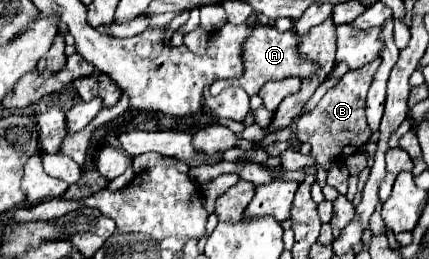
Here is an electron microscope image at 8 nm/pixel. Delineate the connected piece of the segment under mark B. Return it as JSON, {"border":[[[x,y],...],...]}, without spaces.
{"border":[[[378,61],[368,63],[366,67],[348,71],[338,81],[336,87],[326,91],[326,95],[320,99],[320,103],[312,111],[300,115],[296,135],[302,143],[312,145],[310,153],[316,157],[316,163],[322,165],[324,169],[330,169],[336,161],[342,161],[346,155],[356,153],[360,145],[370,139],[370,129],[364,117],[364,101],[366,101],[366,91],[370,89],[376,69],[378,69]]]}

